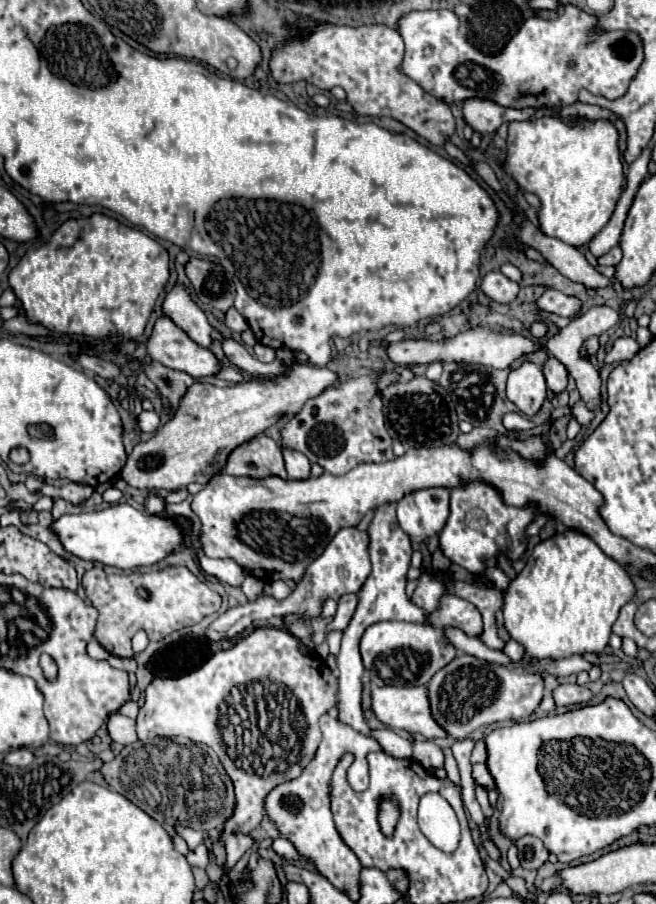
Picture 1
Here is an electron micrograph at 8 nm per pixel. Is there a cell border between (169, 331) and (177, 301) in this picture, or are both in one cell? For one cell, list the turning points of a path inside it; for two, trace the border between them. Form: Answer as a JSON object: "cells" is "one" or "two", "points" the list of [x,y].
{"cells":"two","points":[[163,314],[172,319],[180,329],[183,329],[192,341],[195,341],[202,347],[210,348]]}

